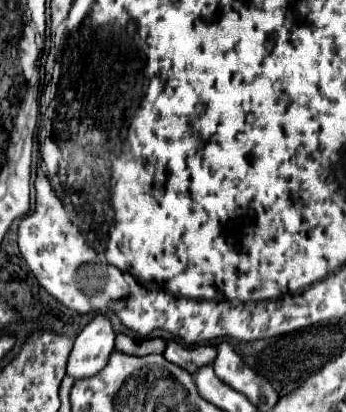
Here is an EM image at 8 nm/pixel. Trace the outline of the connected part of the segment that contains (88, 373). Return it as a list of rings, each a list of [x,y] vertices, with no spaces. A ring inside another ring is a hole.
[[[97,315],[75,339],[69,355],[67,375],[75,381],[97,375],[115,349],[115,331],[105,315]]]

